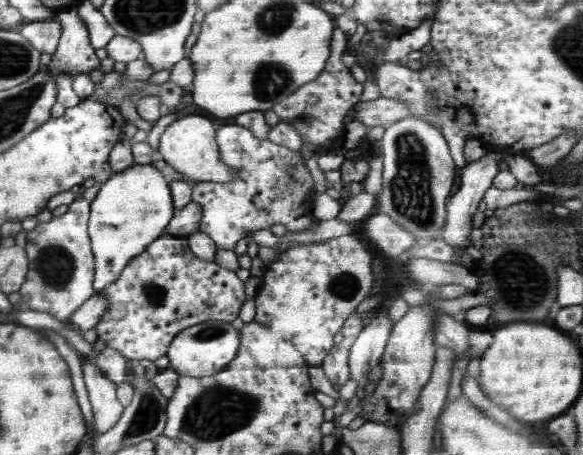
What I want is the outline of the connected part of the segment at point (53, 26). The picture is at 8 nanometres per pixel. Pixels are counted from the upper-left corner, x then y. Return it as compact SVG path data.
M57 20L27 21L17 30L37 50L52 55L58 48L62 26Z

